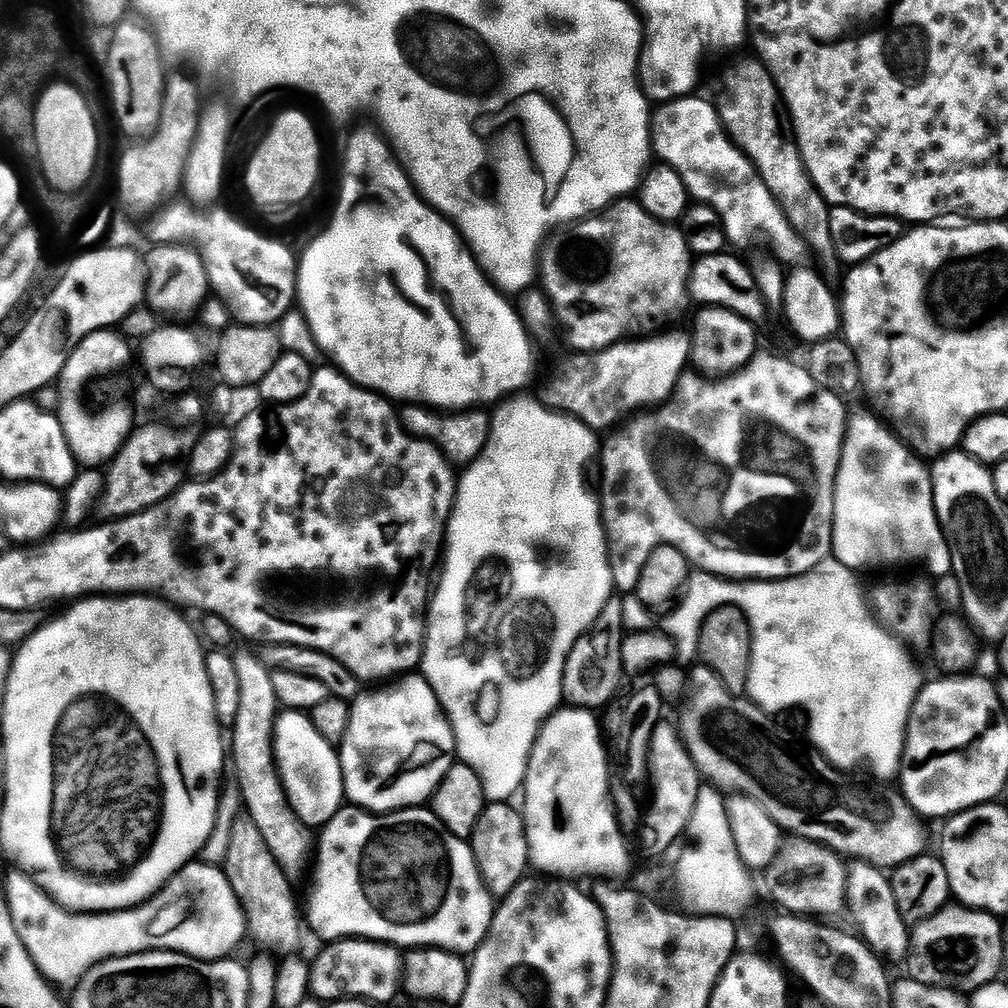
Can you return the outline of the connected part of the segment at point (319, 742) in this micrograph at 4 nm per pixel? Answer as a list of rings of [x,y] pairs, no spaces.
[[[284,710],[276,717],[276,729],[272,735],[276,749],[276,769],[288,796],[294,814],[304,824],[323,826],[345,807],[344,775],[339,751],[318,730],[314,730],[311,715]]]

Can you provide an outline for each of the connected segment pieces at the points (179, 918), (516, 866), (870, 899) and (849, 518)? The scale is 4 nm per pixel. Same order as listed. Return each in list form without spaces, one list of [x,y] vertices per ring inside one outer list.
[[[203,862],[187,864],[143,903],[137,904],[135,908],[123,908],[120,912],[69,911],[44,891],[29,873],[19,870],[12,870],[9,874],[2,895],[8,899],[10,918],[14,922],[14,930],[18,930],[18,938],[22,938],[22,946],[26,946],[38,971],[53,986],[76,986],[96,964],[139,952],[181,952],[196,960],[222,960],[231,957],[235,953],[232,951],[248,936],[244,911],[223,867]]]
[[[492,802],[487,805],[478,818],[478,826],[474,826],[474,834],[471,838],[472,853],[478,862],[480,876],[484,879],[484,885],[493,897],[503,898],[518,886],[520,880],[525,879],[529,871],[530,861],[528,858],[528,839],[523,815],[512,809],[513,805],[508,802]]]
[[[857,860],[848,864],[848,899],[846,901],[847,915],[852,915],[856,923],[855,931],[861,940],[868,945],[875,956],[879,956],[885,965],[903,965],[908,959],[910,943],[910,926],[898,914],[898,902],[894,902],[892,881],[875,864],[867,864]]]
[[[868,410],[858,413],[857,416],[856,413],[849,415],[848,429],[844,431],[844,445],[834,490],[832,556],[842,562],[842,566],[853,570],[896,568],[899,564],[925,564],[929,577],[952,576],[952,548],[938,522],[929,465],[889,425]]]

